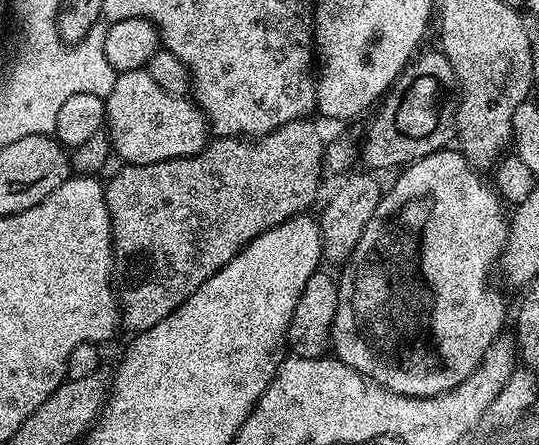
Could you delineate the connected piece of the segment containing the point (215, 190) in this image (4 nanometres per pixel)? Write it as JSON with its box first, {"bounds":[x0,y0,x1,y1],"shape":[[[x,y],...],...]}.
{"bounds":[104,120,325,332],"shape":[[[301,120],[286,124],[272,134],[264,134],[260,138],[251,140],[217,137],[215,140],[209,141],[204,149],[199,150],[197,154],[191,154],[185,158],[171,158],[162,160],[158,164],[146,164],[145,166],[124,164],[121,171],[106,182],[104,188],[104,199],[112,221],[112,280],[116,301],[120,307],[120,320],[123,329],[139,332],[154,328],[154,324],[158,324],[158,320],[170,316],[170,312],[174,312],[187,298],[194,296],[194,292],[198,292],[198,288],[202,288],[202,284],[206,284],[206,280],[210,280],[210,276],[214,276],[214,272],[218,272],[223,266],[230,264],[230,260],[234,260],[234,256],[238,256],[238,252],[242,252],[242,248],[249,246],[255,238],[262,236],[262,232],[266,232],[271,226],[289,222],[297,214],[305,213],[309,209],[308,205],[315,200],[316,189],[320,186],[325,145],[325,139],[320,139],[320,134],[316,131],[312,120]]]}

